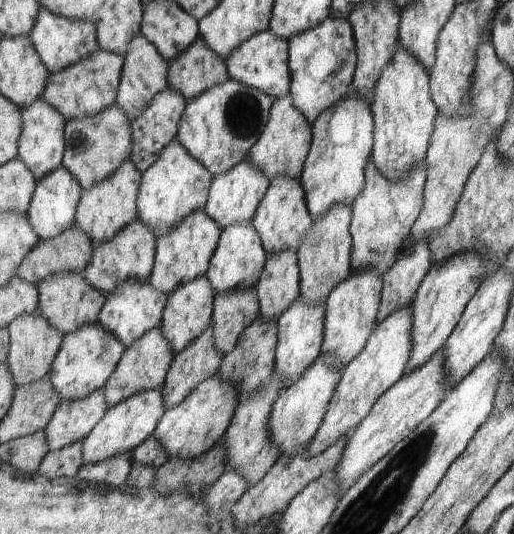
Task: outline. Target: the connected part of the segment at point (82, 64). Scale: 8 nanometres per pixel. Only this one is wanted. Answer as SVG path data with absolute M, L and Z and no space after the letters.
M100 47L93 55L67 66L63 71L52 72L42 97L58 108L67 121L105 111L117 103L124 67L124 56Z

